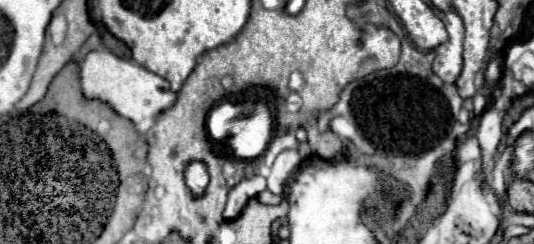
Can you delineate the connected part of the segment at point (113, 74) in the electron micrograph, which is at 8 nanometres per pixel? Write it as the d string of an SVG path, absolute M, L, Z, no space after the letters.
M110 50L90 52L80 64L80 78L82 92L86 98L98 98L108 102L118 114L130 118L134 124L138 124L144 118L154 118L156 114L162 114L172 106L172 98L176 98L176 94L172 94L170 90L170 84L162 76L142 68L132 60L118 58Z

